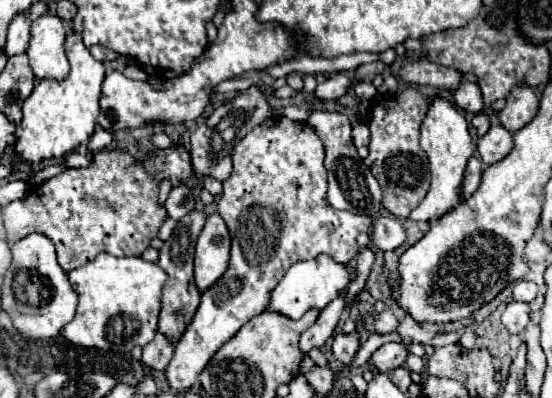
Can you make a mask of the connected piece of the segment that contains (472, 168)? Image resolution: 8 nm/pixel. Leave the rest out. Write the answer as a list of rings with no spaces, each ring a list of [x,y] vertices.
[[[472,156],[464,172],[464,198],[470,198],[478,190],[480,180],[482,180],[482,170],[484,170],[482,160],[478,156]]]

